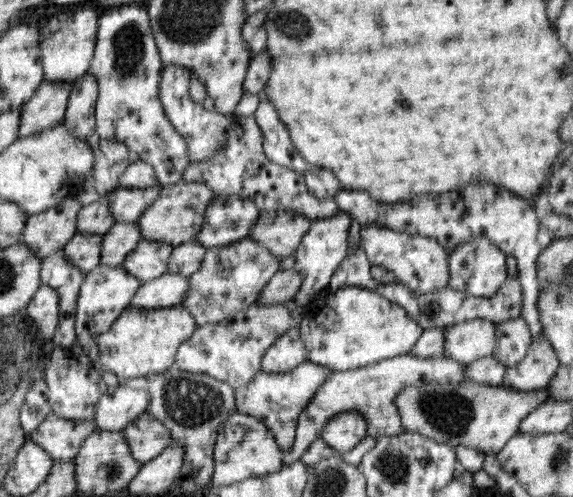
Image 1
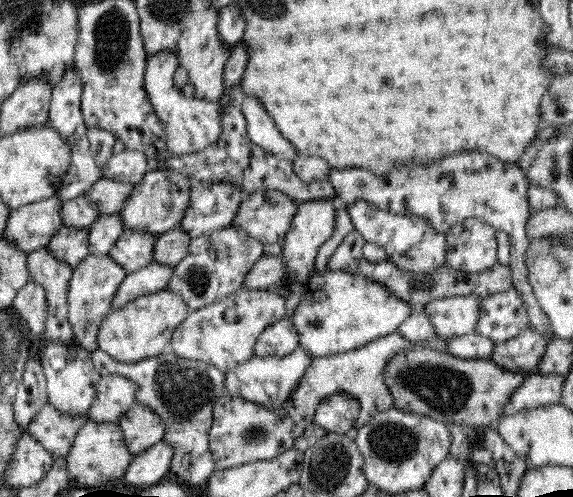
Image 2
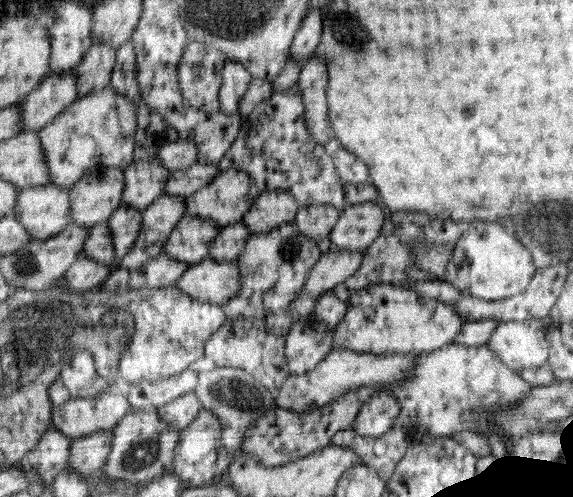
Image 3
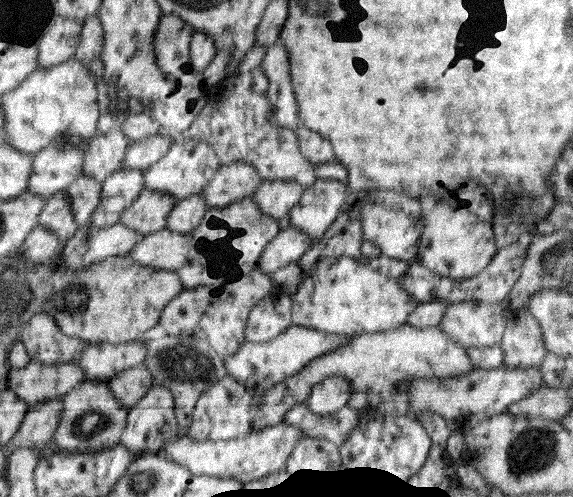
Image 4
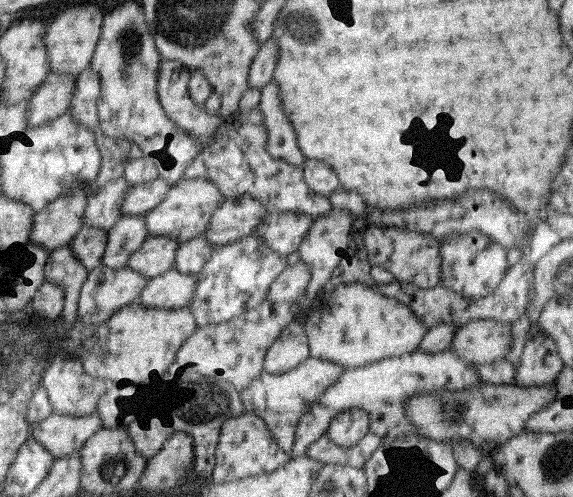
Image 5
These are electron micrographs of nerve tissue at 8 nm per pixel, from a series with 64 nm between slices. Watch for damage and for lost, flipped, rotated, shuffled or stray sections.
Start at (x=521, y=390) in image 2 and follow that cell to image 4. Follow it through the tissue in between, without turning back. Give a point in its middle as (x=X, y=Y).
(x=555, y=404)

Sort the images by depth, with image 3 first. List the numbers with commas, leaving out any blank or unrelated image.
3, 4, 5, 1, 2

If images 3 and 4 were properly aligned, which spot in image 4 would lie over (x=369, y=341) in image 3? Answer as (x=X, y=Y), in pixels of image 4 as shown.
(x=329, y=316)

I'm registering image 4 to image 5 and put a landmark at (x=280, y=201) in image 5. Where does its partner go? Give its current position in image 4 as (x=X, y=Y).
(x=272, y=169)

